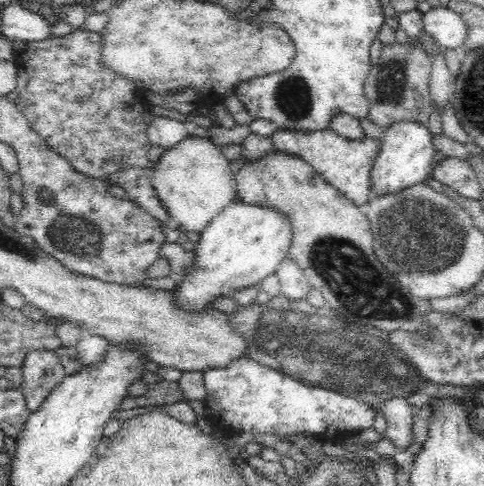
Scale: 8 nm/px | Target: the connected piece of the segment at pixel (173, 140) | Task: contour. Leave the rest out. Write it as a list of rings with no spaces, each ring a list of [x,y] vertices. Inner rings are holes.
[[[156,115],[147,126],[149,141],[165,149],[175,147],[184,137],[190,136],[183,122],[170,117]]]

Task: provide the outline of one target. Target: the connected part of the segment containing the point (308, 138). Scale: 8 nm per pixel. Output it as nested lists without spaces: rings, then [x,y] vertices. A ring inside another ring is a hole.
[[[331,128],[326,130],[282,130],[272,134],[273,147],[282,154],[298,156],[307,162],[330,186],[336,188],[342,196],[351,200],[359,208],[372,196],[370,172],[378,153],[381,141],[367,135],[359,140],[348,140],[336,134]]]

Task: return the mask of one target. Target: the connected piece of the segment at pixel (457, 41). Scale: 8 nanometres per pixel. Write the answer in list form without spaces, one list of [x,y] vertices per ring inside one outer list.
[[[432,7],[423,13],[423,30],[430,34],[443,50],[459,50],[466,40],[466,23],[462,17],[452,9]]]

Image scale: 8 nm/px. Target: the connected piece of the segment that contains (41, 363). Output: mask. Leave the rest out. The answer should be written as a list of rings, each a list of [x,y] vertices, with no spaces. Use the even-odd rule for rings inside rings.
[[[54,351],[26,354],[21,371],[23,381],[18,389],[26,398],[26,407],[31,414],[38,412],[52,389],[66,376]]]

